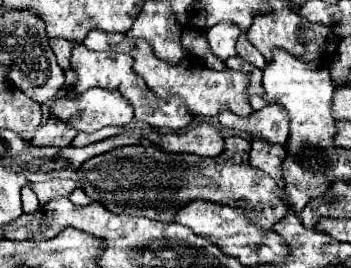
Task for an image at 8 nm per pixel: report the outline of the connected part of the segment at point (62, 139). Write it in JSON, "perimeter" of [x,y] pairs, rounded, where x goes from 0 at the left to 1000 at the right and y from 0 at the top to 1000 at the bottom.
{"perimeter":[[[140,440],[123,470],[111,470],[100,485],[94,507],[94,545],[197,545],[208,530],[208,515],[219,507],[219,485],[208,485],[208,470],[185,470],[185,455],[162,455],[162,440]]]}

